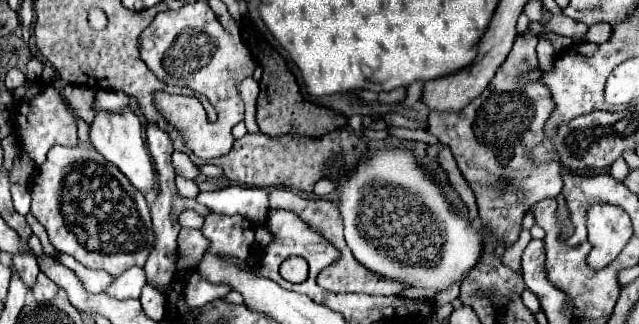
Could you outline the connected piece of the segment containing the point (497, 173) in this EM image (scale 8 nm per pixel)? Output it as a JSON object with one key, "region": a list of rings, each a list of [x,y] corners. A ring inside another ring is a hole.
{"region":[[[531,30],[519,34],[507,60],[479,98],[467,104],[459,114],[429,112],[427,132],[451,148],[461,174],[467,178],[477,196],[479,224],[483,224],[483,232],[489,240],[501,240],[505,246],[511,246],[519,238],[525,206],[533,206],[543,198],[555,198],[563,188],[559,162],[553,160],[537,164],[529,156],[529,152],[541,144],[545,136],[545,122],[553,112],[551,92],[541,78],[537,82],[519,80],[523,74],[539,68],[535,46],[537,34]],[[499,182],[511,184],[505,194],[499,194],[491,186]]]}

